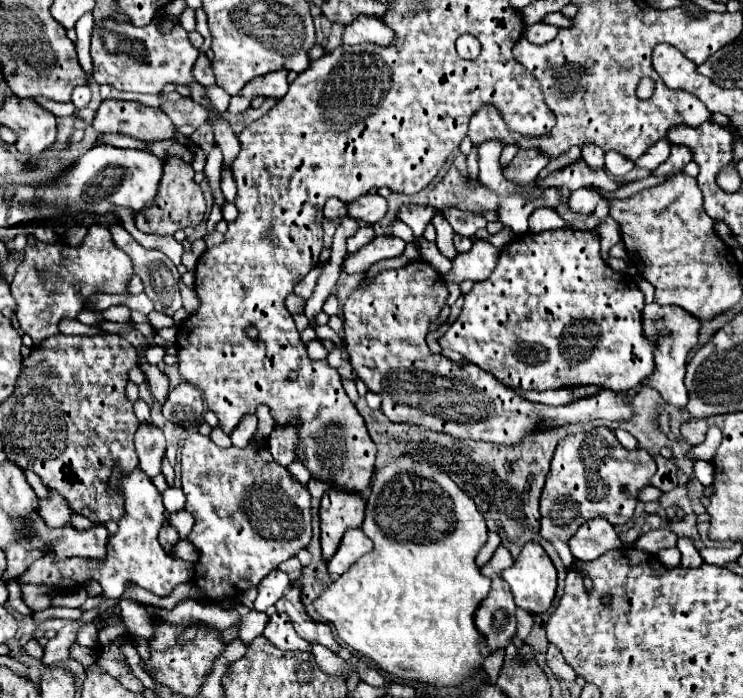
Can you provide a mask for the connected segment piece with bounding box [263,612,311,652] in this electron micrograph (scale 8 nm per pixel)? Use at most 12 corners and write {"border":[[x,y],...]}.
{"border":[[283,612],[269,618],[263,636],[283,652],[309,650]]}

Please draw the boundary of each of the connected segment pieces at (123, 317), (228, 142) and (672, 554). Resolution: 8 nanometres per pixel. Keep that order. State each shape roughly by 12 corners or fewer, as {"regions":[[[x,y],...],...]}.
{"regions":[[[111,306],[101,314],[109,322],[131,322],[127,306]],[[211,112],[215,144],[223,152],[223,170],[229,170],[239,154],[239,140],[221,118]],[[677,547],[660,550],[657,559],[667,567],[680,564]]]}

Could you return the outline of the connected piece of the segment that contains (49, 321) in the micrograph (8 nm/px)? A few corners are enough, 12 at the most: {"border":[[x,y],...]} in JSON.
{"border":[[109,230],[9,250],[19,326],[39,346],[97,292],[129,294]]}

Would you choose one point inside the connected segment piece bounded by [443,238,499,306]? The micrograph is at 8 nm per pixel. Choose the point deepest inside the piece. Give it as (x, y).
(477, 264)

